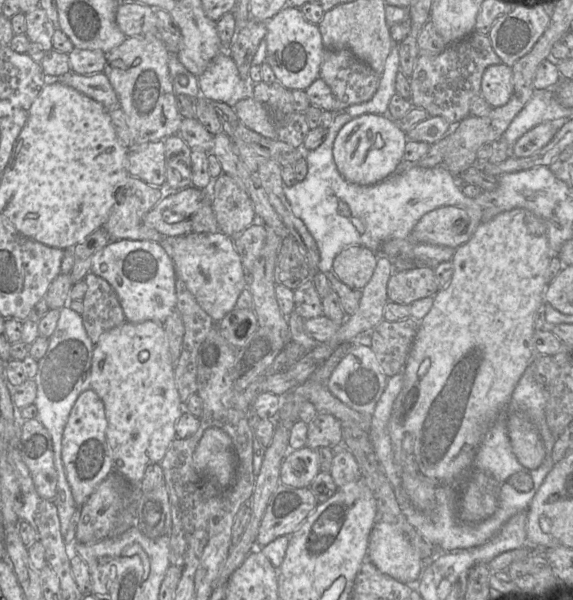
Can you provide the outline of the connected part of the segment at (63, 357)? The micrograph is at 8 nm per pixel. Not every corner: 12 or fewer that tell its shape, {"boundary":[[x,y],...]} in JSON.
{"boundary":[[62,307],[34,377],[38,419],[49,432],[65,535],[78,507],[62,438],[91,385],[94,345],[80,314]]}

